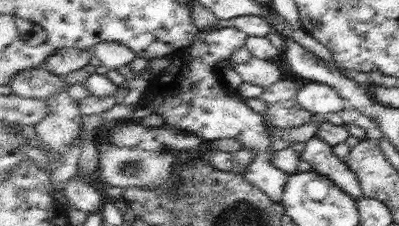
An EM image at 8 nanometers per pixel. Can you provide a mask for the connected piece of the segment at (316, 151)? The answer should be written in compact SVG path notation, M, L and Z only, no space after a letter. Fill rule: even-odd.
M316 136L306 143L303 158L312 167L330 177L336 184L347 190L356 200L365 196L364 187L358 173L346 159L338 158L334 147L322 137Z

